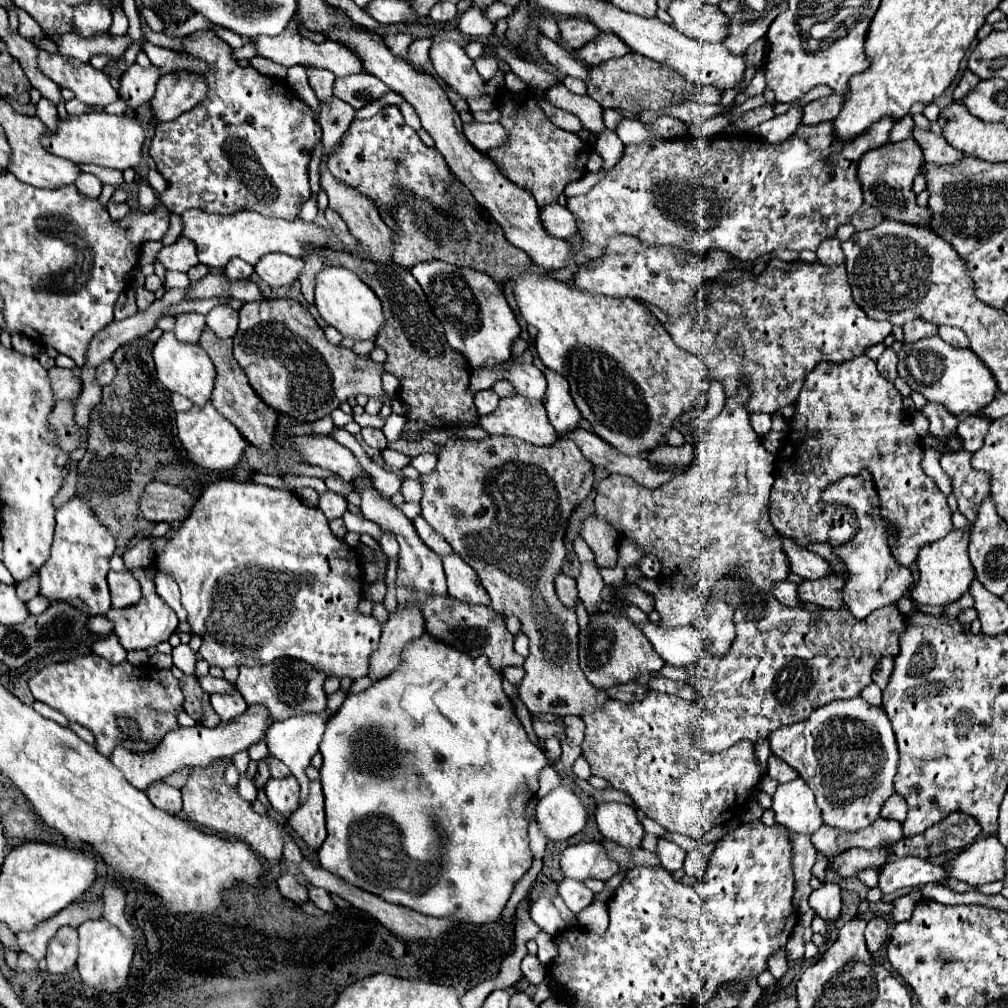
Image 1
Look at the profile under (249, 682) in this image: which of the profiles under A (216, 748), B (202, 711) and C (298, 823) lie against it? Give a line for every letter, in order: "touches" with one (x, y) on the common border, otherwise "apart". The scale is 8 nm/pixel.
A: touches (264, 707)
B: apart
C: apart

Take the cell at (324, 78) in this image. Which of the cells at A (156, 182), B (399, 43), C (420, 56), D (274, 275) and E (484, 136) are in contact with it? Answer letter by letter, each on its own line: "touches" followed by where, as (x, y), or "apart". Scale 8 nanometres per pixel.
A: apart
B: apart
C: apart
D: apart
E: apart

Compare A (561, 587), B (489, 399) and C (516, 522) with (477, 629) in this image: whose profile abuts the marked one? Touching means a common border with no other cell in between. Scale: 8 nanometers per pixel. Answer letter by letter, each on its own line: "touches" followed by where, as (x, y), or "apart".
A: apart
B: apart
C: touches (497, 611)

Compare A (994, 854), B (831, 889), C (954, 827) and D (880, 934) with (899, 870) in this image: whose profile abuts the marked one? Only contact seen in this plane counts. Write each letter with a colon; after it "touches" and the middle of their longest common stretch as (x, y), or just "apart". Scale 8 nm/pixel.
A: touches (943, 871)
B: apart
C: touches (909, 854)
D: apart

